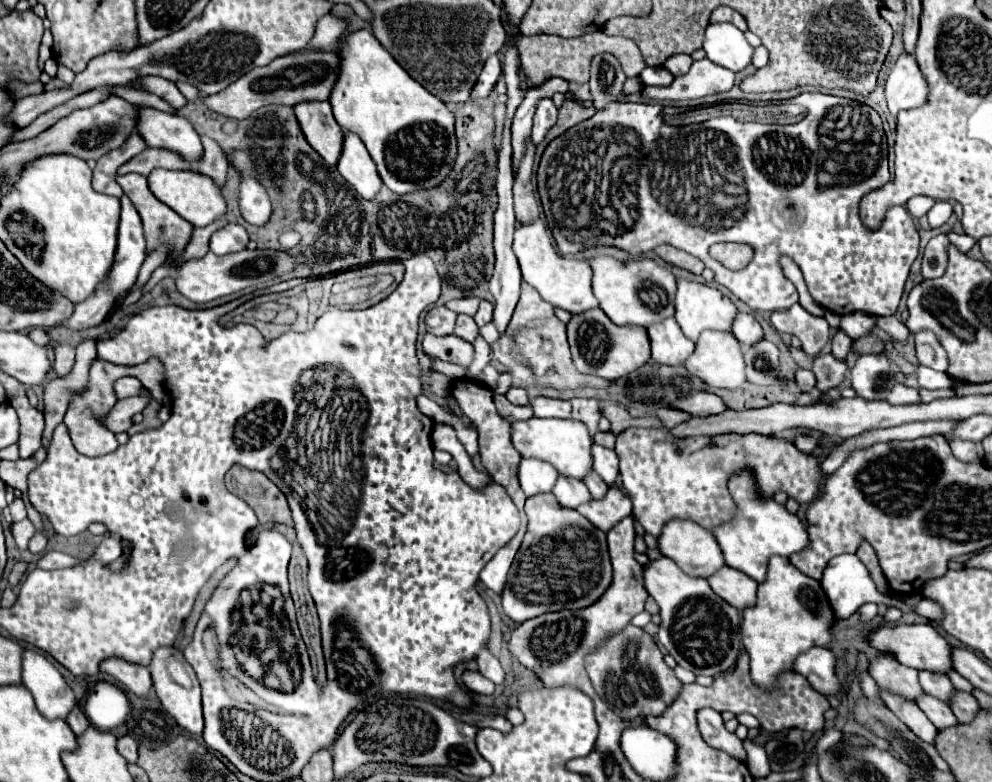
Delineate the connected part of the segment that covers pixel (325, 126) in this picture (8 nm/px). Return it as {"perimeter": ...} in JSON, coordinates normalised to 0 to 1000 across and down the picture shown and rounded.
{"perimeter":[[[307,130],[297,136],[299,153],[311,184],[324,197],[332,212],[340,212],[346,194],[346,166],[338,156],[332,130]]]}

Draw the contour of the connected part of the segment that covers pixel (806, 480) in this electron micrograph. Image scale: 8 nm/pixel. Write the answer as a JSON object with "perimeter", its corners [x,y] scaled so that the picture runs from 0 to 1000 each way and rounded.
{"perimeter":[[[632,547],[622,558],[620,578],[624,583],[628,621],[638,642],[638,660],[660,688],[680,662],[697,665],[713,678],[739,665],[743,645],[733,619],[747,598],[759,606],[767,637],[791,629],[805,645],[820,642],[832,614],[824,583],[807,578],[797,563],[761,552],[682,560],[672,547]]]}

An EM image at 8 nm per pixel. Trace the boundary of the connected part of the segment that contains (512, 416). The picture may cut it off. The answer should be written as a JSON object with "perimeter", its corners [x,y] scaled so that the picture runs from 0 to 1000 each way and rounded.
{"perimeter":[[[499,504],[499,519],[501,519],[503,532],[509,535],[513,542],[523,540],[523,537],[533,537],[537,532],[535,519],[519,519],[507,504]]]}

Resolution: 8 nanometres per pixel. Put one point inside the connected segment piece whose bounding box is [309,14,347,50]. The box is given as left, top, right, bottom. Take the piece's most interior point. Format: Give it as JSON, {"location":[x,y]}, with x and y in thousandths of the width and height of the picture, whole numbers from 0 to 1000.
{"location":[331,37]}

